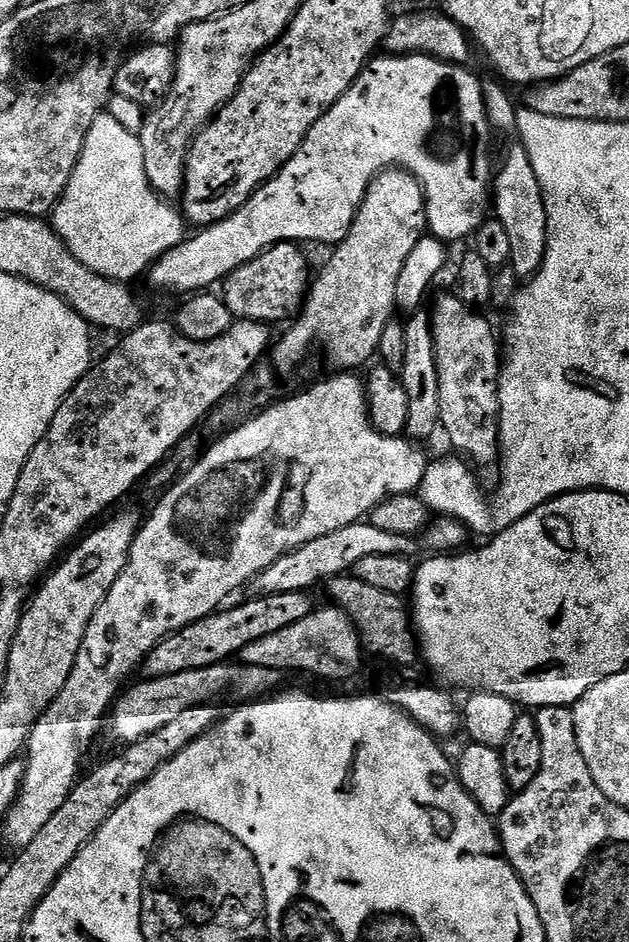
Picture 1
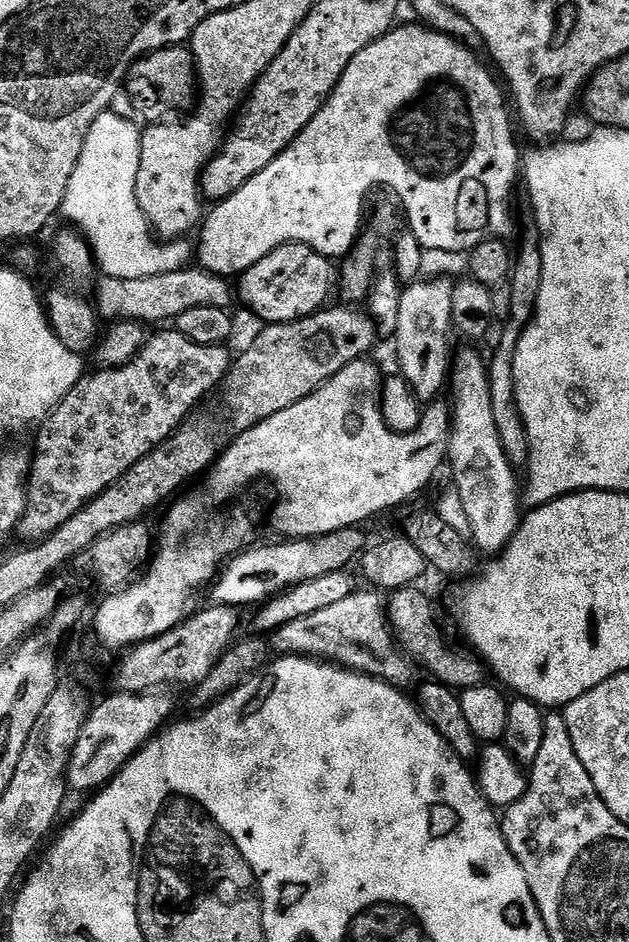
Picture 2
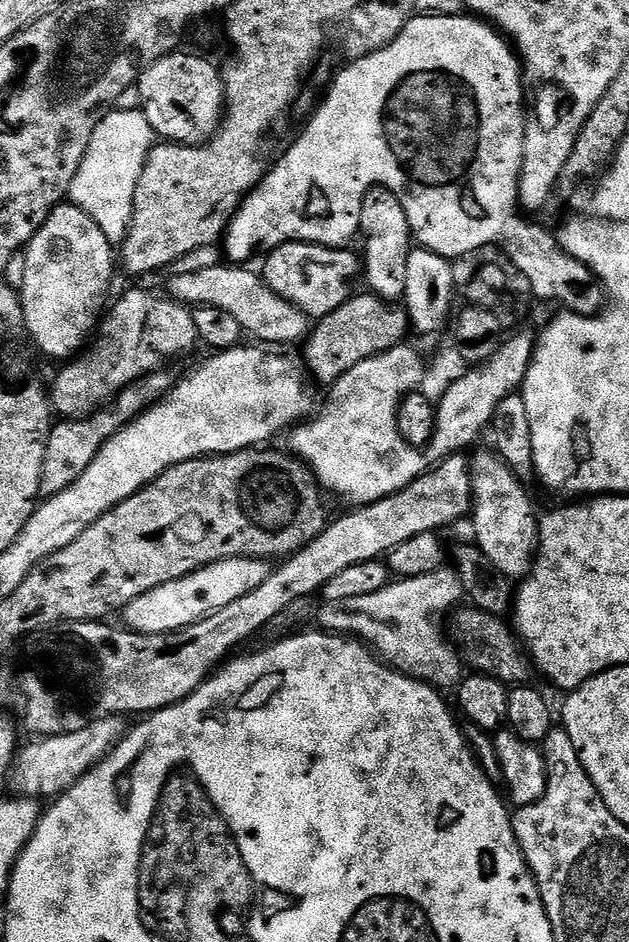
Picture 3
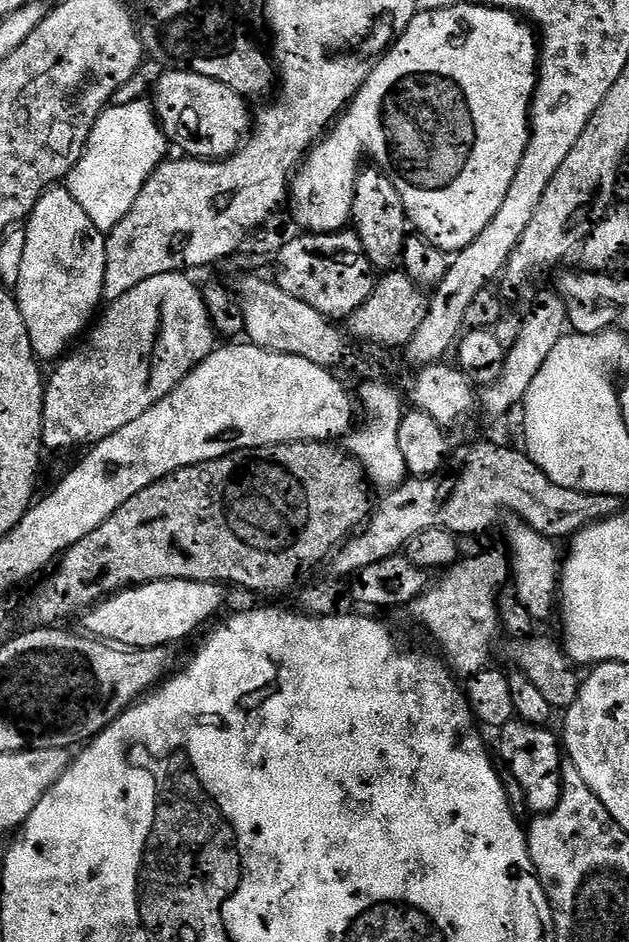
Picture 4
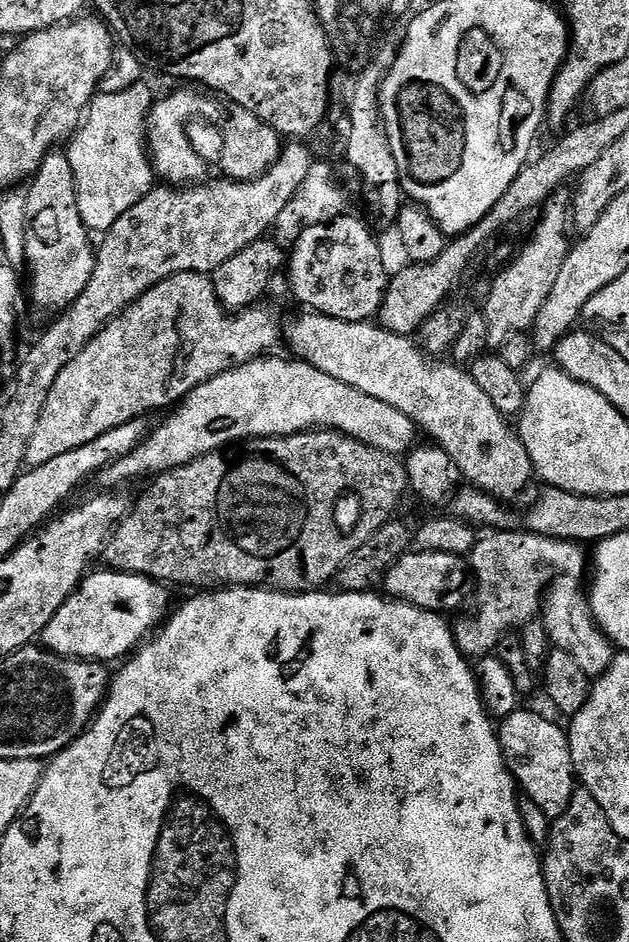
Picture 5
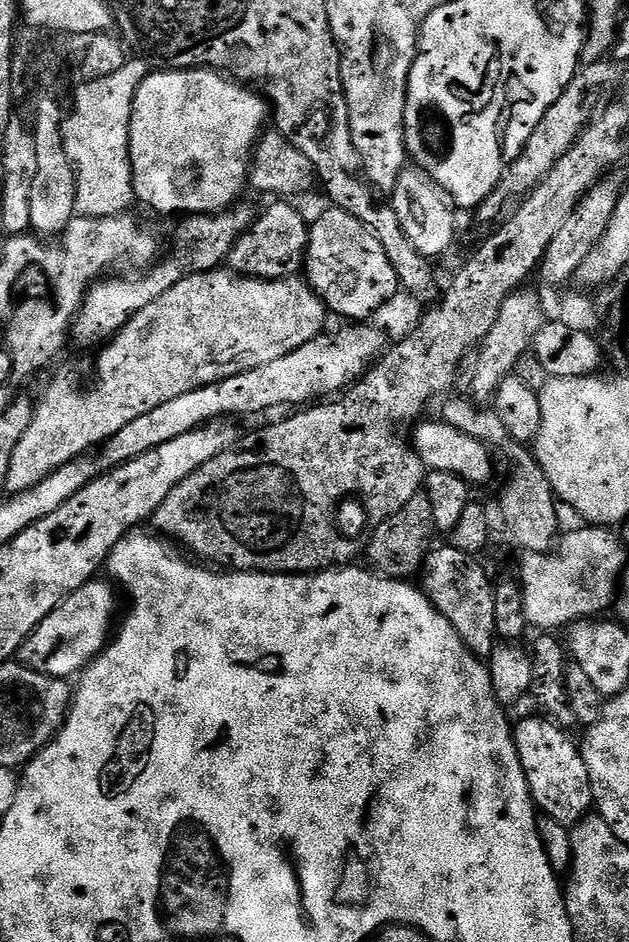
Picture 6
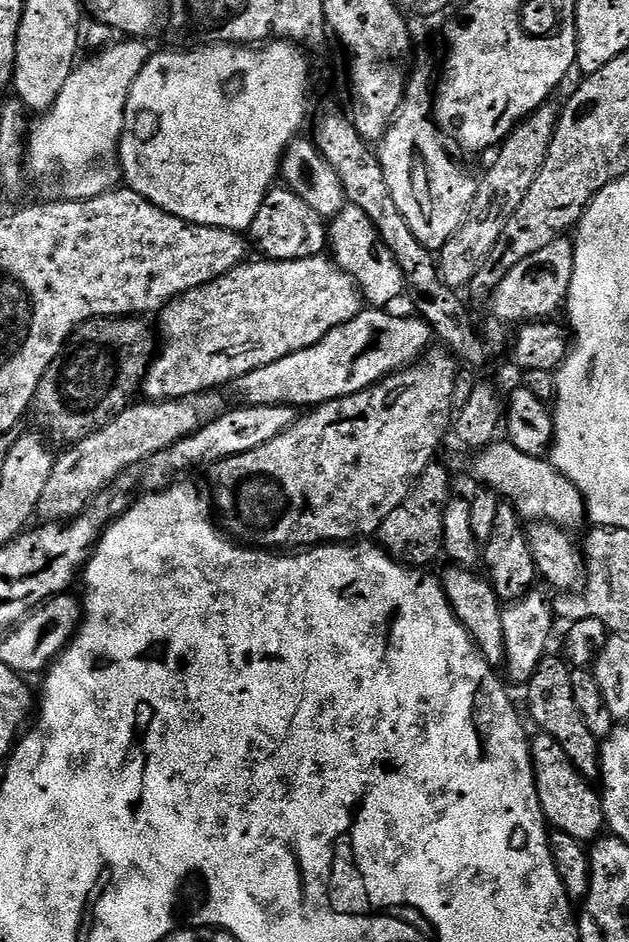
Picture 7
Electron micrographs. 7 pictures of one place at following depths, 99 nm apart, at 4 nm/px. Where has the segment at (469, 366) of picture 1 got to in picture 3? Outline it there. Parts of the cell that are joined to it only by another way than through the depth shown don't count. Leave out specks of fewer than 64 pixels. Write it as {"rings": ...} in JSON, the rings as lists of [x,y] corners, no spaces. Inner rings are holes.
{"rings":[[[488,450],[488,452],[476,452],[473,451],[470,456],[470,467],[472,469],[472,510],[470,513],[470,519],[474,526],[474,534],[476,539],[474,541],[475,547],[482,550],[482,554],[486,554],[486,558],[490,558],[490,562],[494,562],[494,566],[502,573],[507,576],[509,581],[519,582],[532,571],[532,566],[536,558],[538,551],[538,545],[540,542],[540,525],[538,523],[538,511],[532,505],[532,500],[528,497],[529,489],[525,485],[521,484],[520,480],[515,476],[514,473],[507,467],[507,465],[497,456],[495,451]]]}

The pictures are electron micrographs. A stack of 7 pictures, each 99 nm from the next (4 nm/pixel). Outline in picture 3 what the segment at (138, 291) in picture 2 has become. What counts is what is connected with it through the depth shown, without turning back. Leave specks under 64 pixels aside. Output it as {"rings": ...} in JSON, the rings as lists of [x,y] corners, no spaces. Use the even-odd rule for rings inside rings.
{"rings":[[[223,262],[224,264],[208,264],[205,268],[193,267],[187,270],[184,274],[177,276],[169,275],[167,295],[173,300],[177,300],[179,304],[191,306],[192,308],[201,308],[202,306],[214,306],[218,310],[226,310],[226,314],[232,315],[233,318],[238,318],[238,326],[241,333],[253,336],[253,341],[259,342],[264,346],[276,346],[272,344],[296,344],[307,337],[310,331],[309,317],[305,316],[302,310],[298,310],[290,302],[286,302],[282,298],[278,298],[272,290],[270,290],[267,282],[264,281],[263,275],[251,272],[251,267],[248,266],[233,266],[231,263]]]}

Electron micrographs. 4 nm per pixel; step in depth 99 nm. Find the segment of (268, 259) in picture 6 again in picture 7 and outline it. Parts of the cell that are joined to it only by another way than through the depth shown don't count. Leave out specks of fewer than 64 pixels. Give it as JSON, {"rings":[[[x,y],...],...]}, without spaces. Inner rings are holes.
{"rings":[[[287,186],[273,187],[266,194],[262,206],[258,206],[258,218],[254,218],[250,229],[251,243],[260,247],[259,255],[270,260],[301,260],[325,255],[328,243],[329,225],[325,217],[304,202]]]}

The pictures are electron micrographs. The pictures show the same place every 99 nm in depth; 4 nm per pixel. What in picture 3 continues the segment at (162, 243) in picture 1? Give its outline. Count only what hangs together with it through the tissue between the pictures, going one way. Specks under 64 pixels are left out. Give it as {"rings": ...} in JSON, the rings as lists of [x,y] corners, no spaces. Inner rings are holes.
{"rings":[[[113,110],[104,117],[104,121],[94,130],[94,138],[90,138],[90,146],[82,158],[82,166],[78,166],[78,174],[68,187],[71,203],[79,206],[113,242],[123,241],[132,221],[132,199],[138,186],[138,178],[142,178],[144,163],[148,151],[154,143],[154,133],[150,122],[143,111],[120,112]]]}

